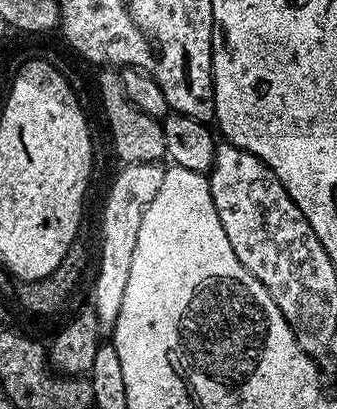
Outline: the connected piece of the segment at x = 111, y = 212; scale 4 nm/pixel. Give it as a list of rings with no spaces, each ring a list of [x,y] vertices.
[[[132,162],[121,169],[102,206],[102,247],[98,250],[98,275],[94,278],[92,309],[103,336],[113,335],[116,328],[120,304],[124,304],[124,288],[128,288],[128,276],[132,276],[132,255],[136,253],[140,223],[166,175],[166,170],[156,162]]]

